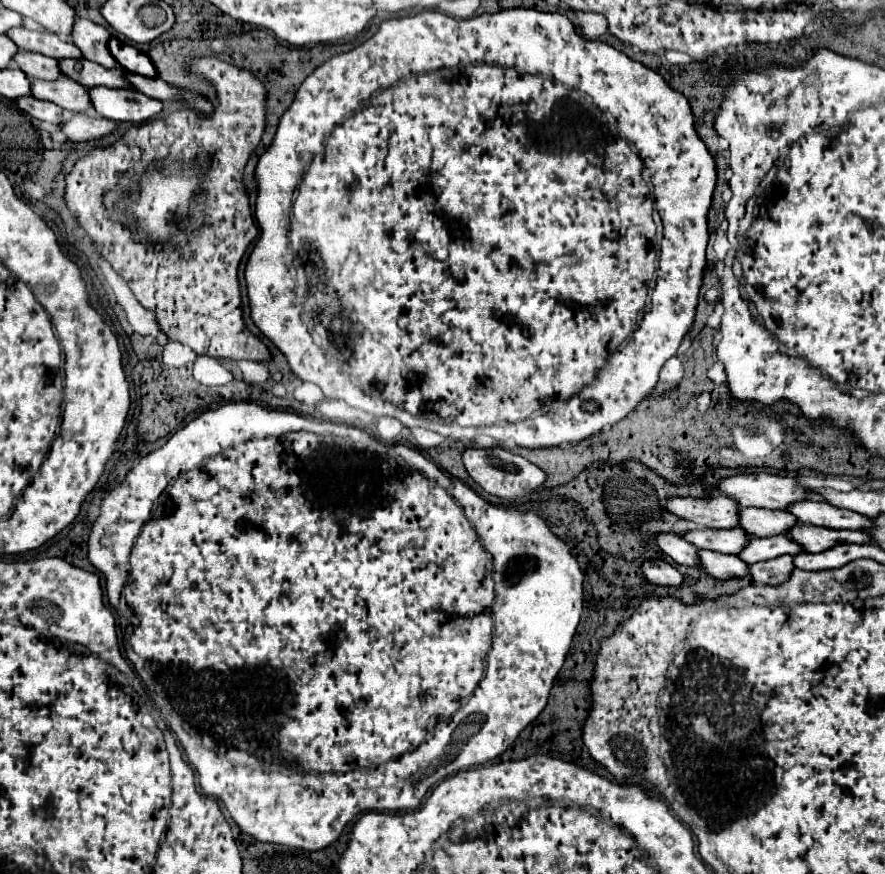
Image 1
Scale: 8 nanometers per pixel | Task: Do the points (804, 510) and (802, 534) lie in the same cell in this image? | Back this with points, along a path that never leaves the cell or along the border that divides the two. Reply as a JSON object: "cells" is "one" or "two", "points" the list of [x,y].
{"cells":"two","points":[[798,522],[807,525],[828,527],[829,529],[836,530],[867,530]]}

